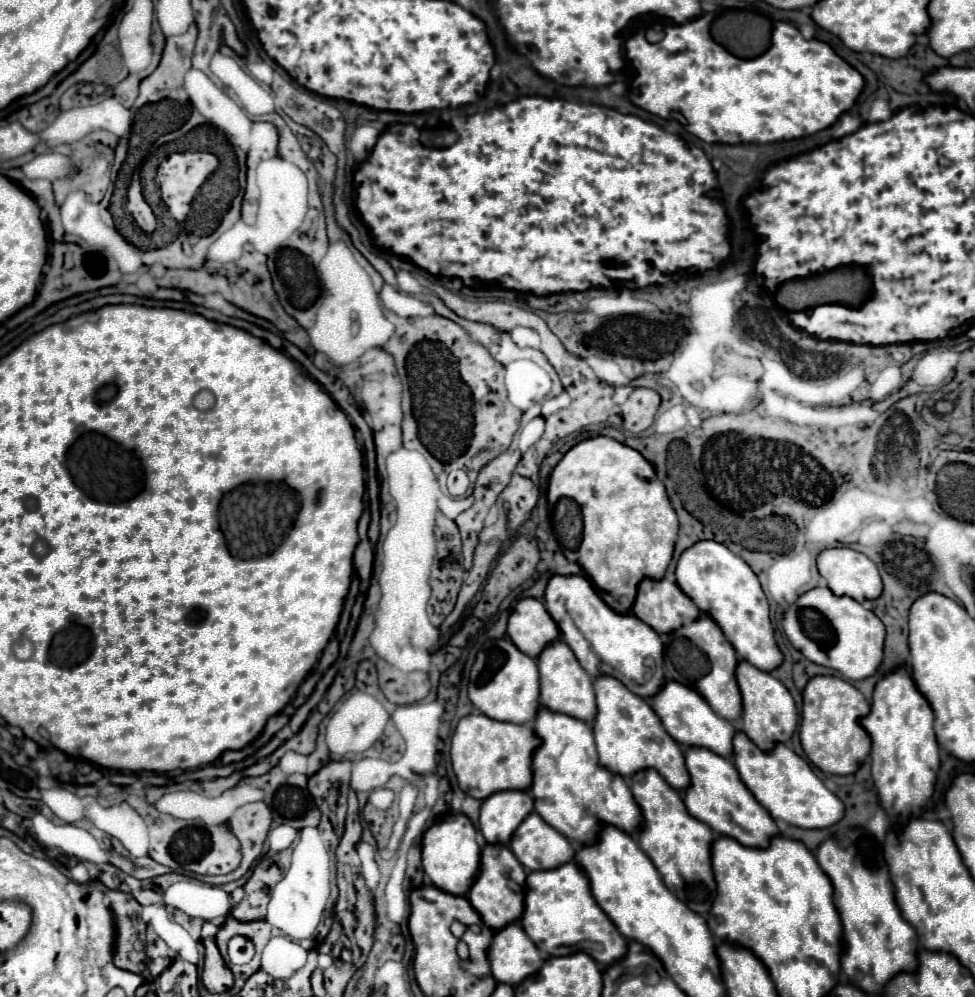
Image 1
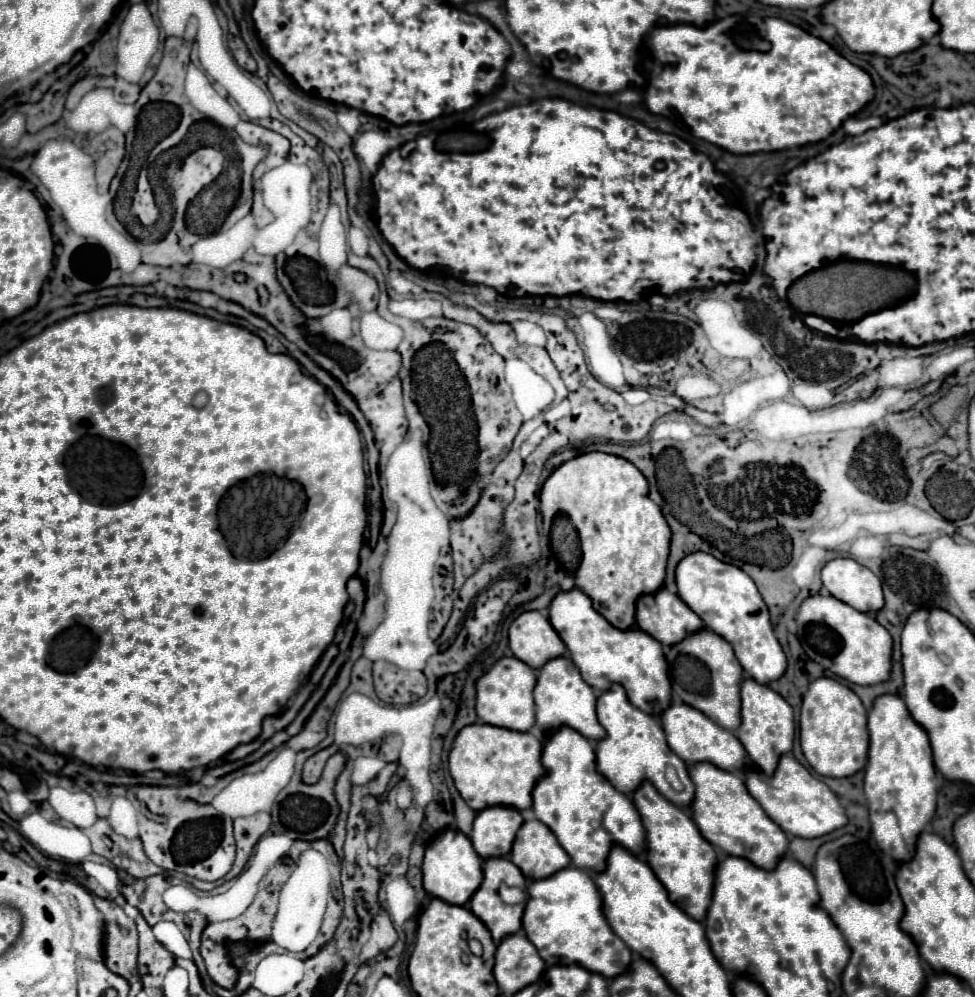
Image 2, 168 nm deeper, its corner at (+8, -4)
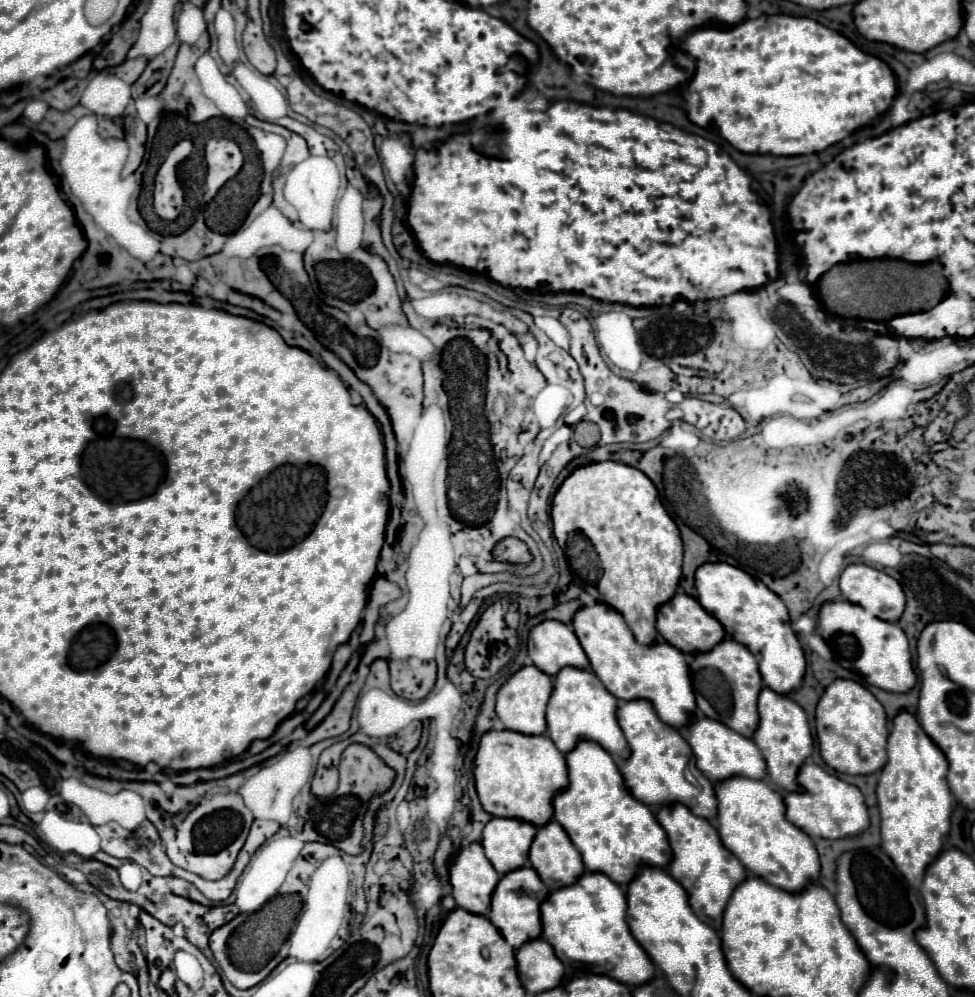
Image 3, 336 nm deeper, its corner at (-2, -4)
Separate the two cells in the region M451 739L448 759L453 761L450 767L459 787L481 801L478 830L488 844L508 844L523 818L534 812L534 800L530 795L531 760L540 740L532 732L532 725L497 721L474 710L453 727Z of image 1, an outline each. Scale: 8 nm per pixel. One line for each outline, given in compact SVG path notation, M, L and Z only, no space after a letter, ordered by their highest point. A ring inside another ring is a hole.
M474 710L453 727L451 739L450 767L467 795L482 801L499 790L530 790L532 752L540 744L531 724L497 721Z
M499 790L481 801L478 830L487 843L508 844L523 818L534 812L530 790Z

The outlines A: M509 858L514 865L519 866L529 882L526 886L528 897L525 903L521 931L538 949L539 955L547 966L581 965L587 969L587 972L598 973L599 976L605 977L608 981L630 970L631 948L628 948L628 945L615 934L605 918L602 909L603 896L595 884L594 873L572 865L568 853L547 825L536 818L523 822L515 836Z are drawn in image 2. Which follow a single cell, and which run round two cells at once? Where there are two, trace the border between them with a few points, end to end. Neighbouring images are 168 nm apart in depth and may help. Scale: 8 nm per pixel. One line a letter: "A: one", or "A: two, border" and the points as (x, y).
A: two, border (571, 865), (561, 868), (549, 876), (529, 882)

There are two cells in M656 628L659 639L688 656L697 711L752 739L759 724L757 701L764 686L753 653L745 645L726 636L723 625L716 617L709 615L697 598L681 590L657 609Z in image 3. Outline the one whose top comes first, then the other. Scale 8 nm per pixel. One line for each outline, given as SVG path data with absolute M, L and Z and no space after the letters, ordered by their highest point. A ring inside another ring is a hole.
M681 590L677 591L670 601L660 605L657 609L656 628L659 639L677 647L687 656L710 651L717 643L726 638L726 631L716 617L709 615L698 603L697 598L691 597Z
M726 636L710 651L690 654L688 659L697 711L752 739L759 724L757 701L764 686L757 658L745 645Z

